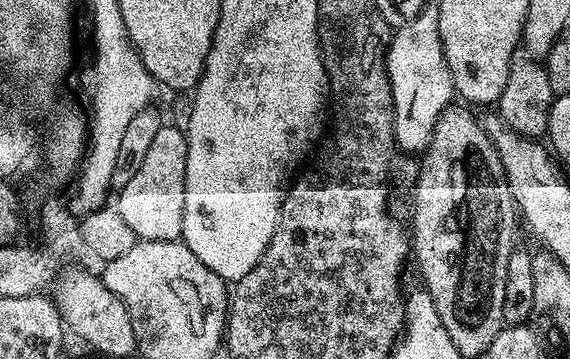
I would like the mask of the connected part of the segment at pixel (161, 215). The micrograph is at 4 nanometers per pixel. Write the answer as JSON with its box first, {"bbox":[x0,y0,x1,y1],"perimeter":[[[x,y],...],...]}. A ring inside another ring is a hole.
{"bbox":[114,124,188,242],"perimeter":[[[162,124],[154,132],[154,140],[146,151],[138,172],[130,176],[130,184],[118,191],[114,209],[142,242],[166,240],[174,242],[182,232],[182,208],[186,190],[186,148],[188,136],[173,124]]]}

